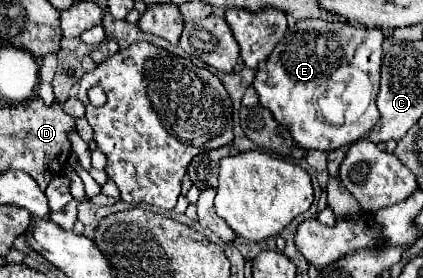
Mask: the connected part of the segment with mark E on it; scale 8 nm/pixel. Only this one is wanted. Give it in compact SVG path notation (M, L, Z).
M305 18L305 20L297 20L295 24L291 24L287 28L287 34L283 36L283 40L279 40L279 44L275 46L275 50L269 54L269 58L265 62L259 64L257 72L255 72L255 80L253 80L253 88L259 94L259 102L261 106L269 108L273 118L279 120L279 124L283 124L289 132L291 138L295 140L295 144L303 150L323 150L323 152L331 152L337 150L341 146L349 146L353 142L357 142L359 138L363 138L377 122L379 122L379 110L375 106L375 98L379 92L379 68L381 68L381 58L383 58L383 44L385 36L379 28L363 28L363 26L353 26L347 22L333 22L333 20L313 20L313 18Z

